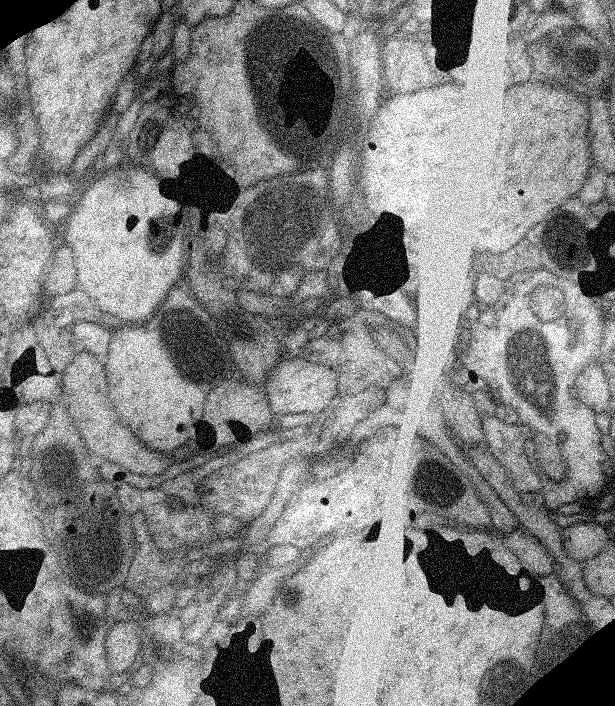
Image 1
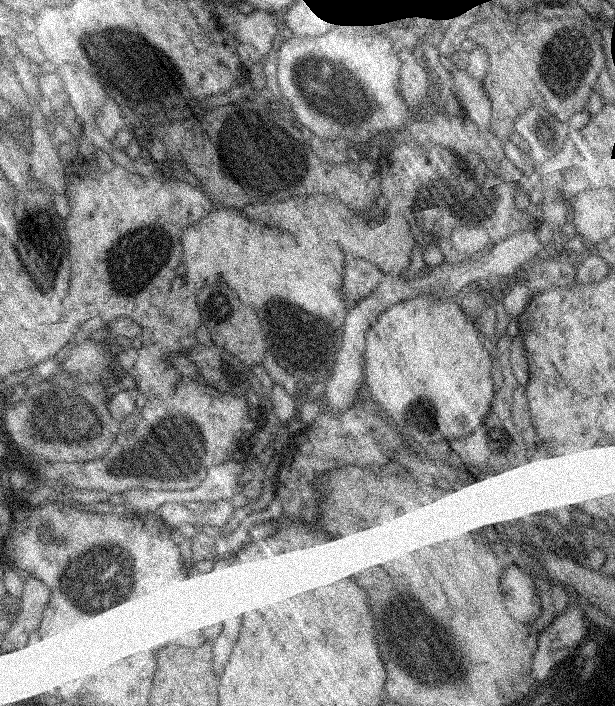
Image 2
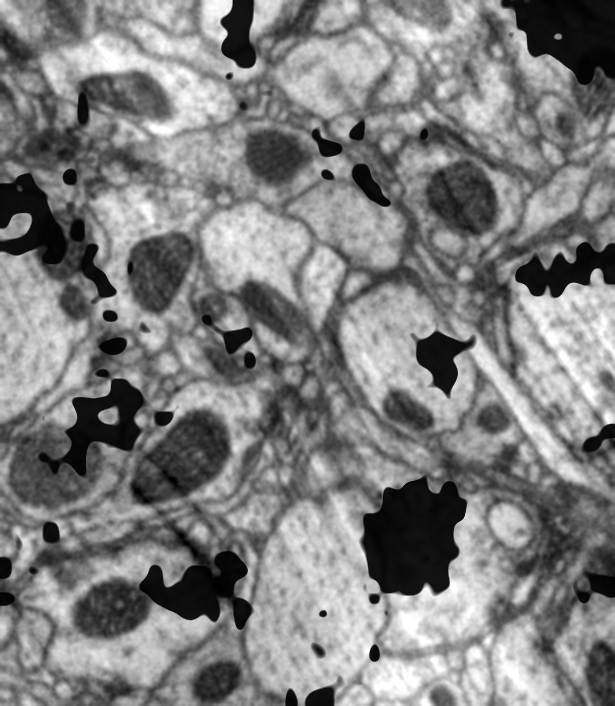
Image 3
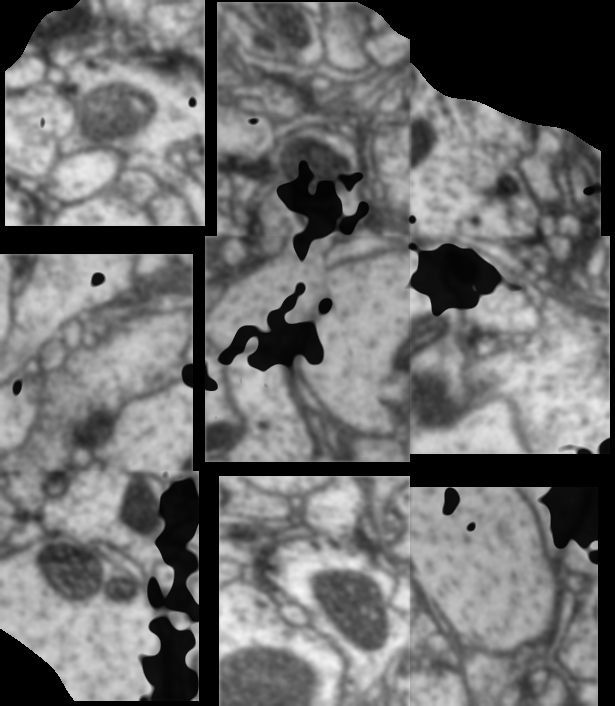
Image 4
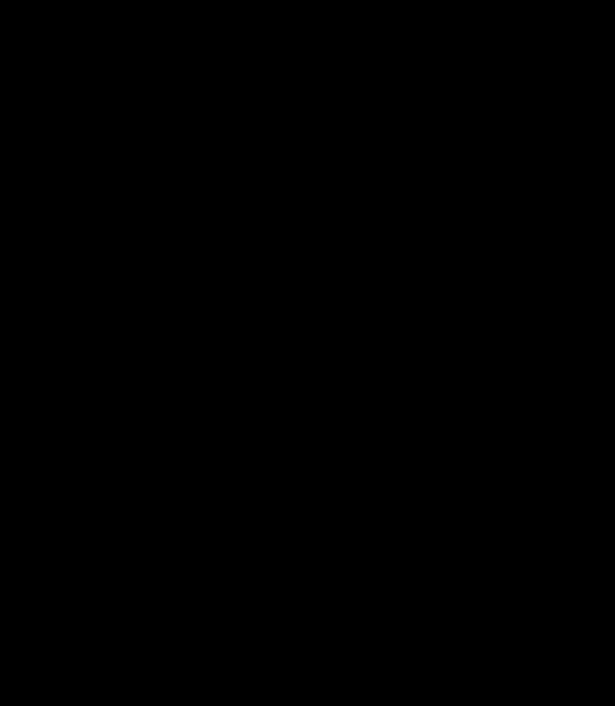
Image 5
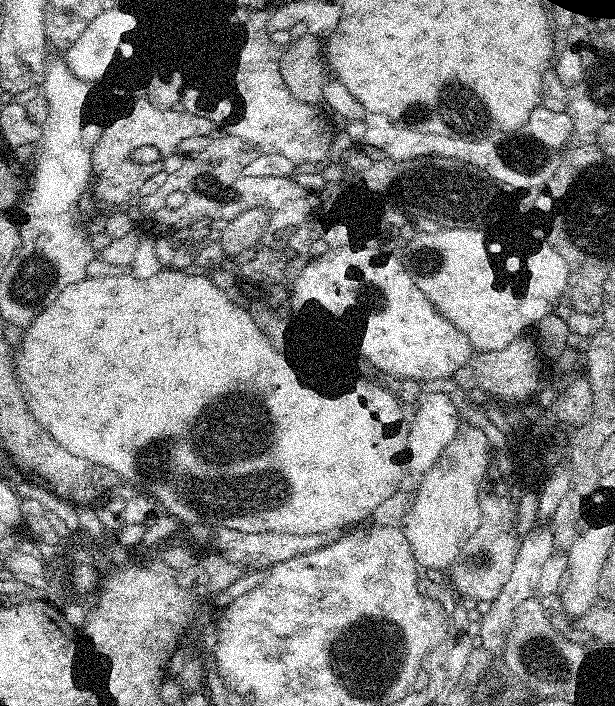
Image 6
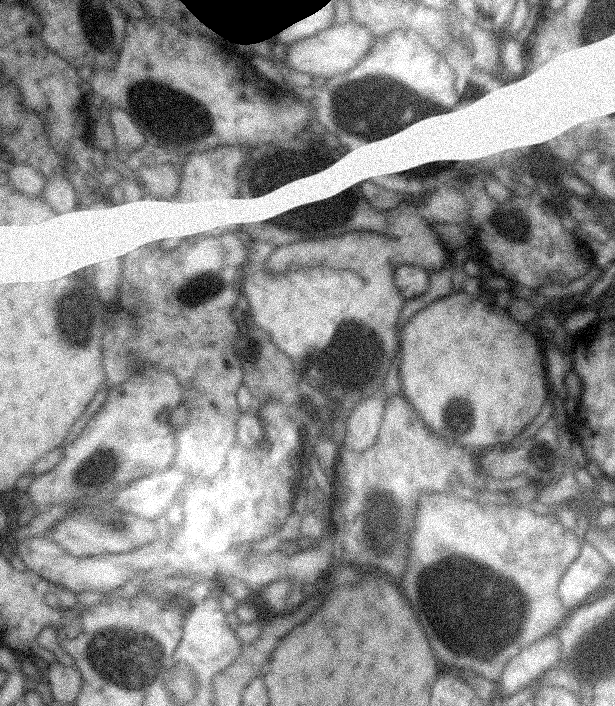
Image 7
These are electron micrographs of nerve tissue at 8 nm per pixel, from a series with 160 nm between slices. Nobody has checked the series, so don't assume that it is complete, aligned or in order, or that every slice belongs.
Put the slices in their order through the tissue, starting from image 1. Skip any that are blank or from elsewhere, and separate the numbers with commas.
1, 7, 2, 3, 4, 6

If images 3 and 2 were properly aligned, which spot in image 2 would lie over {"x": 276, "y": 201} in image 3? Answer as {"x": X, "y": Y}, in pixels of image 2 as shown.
{"x": 250, "y": 198}

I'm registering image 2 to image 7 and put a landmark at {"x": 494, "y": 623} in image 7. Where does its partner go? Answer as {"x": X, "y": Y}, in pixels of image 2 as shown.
{"x": 467, "y": 668}

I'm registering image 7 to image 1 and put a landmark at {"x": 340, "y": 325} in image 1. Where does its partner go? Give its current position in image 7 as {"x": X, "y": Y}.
{"x": 293, "y": 487}

